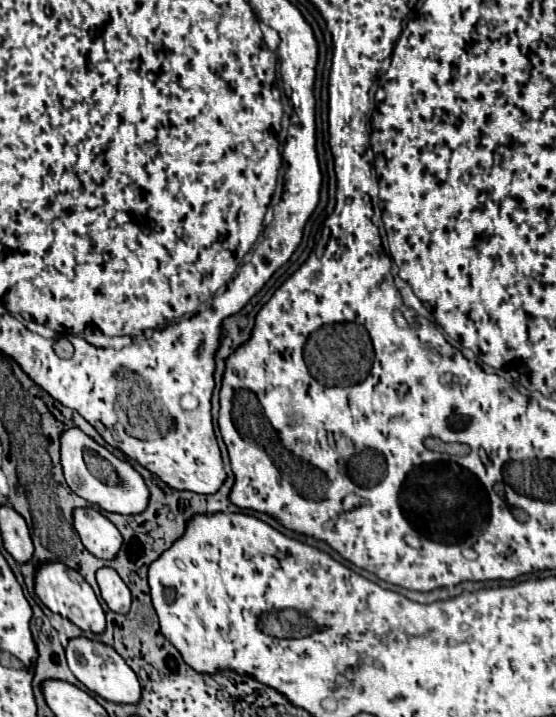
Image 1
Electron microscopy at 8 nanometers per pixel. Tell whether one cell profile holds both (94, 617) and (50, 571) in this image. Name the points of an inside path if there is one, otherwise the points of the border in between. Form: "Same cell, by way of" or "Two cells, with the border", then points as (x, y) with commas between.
Same cell, by way of (84, 610)

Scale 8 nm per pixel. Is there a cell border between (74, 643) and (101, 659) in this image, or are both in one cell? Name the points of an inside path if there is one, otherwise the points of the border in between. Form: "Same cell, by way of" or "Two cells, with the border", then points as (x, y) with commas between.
Same cell, by way of (86, 653)

